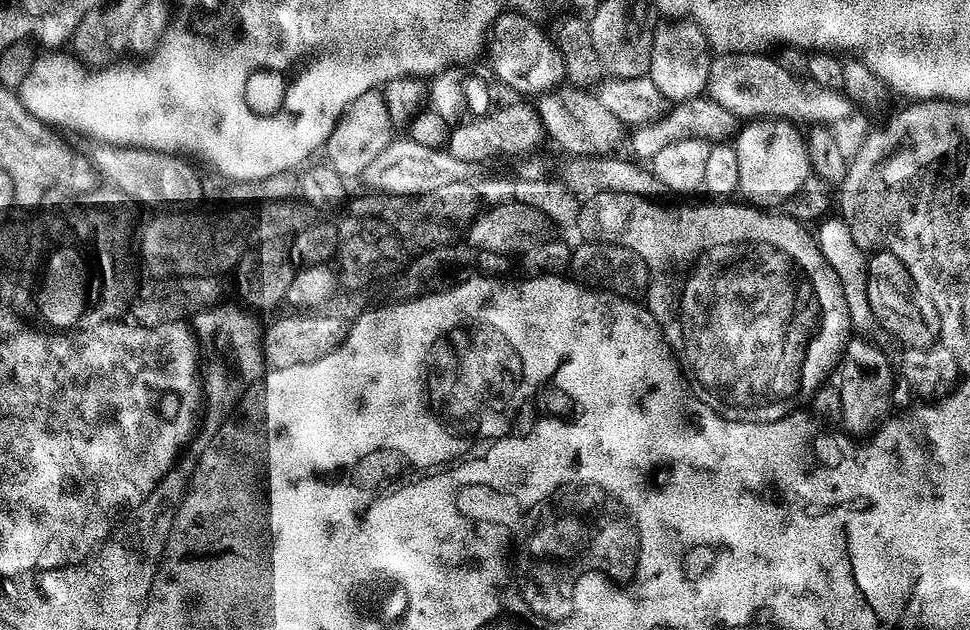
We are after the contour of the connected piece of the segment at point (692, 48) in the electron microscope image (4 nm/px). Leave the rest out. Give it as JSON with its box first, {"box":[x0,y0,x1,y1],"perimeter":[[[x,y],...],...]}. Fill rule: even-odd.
{"box":[647,18,710,101],"perimeter":[[[691,18],[665,19],[650,32],[647,76],[664,95],[665,101],[689,100],[701,95],[708,86],[710,45]]]}

